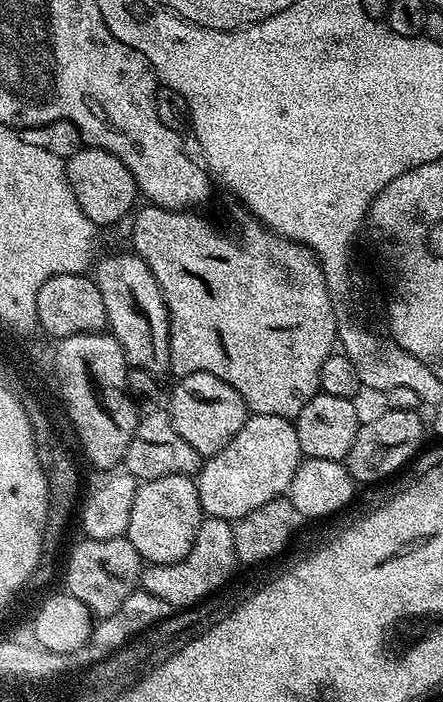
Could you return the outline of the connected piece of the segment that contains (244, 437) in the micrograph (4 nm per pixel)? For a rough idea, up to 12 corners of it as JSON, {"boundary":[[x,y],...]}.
{"boundary":[[253,415],[205,459],[205,513],[279,501],[302,463],[296,425]]}

